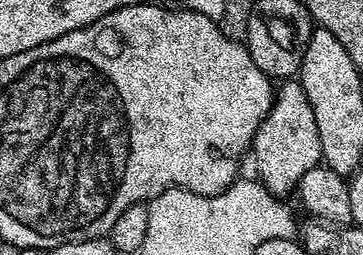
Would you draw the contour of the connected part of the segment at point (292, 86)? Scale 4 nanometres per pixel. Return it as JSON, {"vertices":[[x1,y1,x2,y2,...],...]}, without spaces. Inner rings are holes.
{"vertices":[[291,78,274,93,274,105,268,110,264,122,254,135,252,157,257,179,273,196,286,198,298,187,300,178,322,163,320,134,316,134,316,118,312,115,312,102,304,94,301,83]]}

